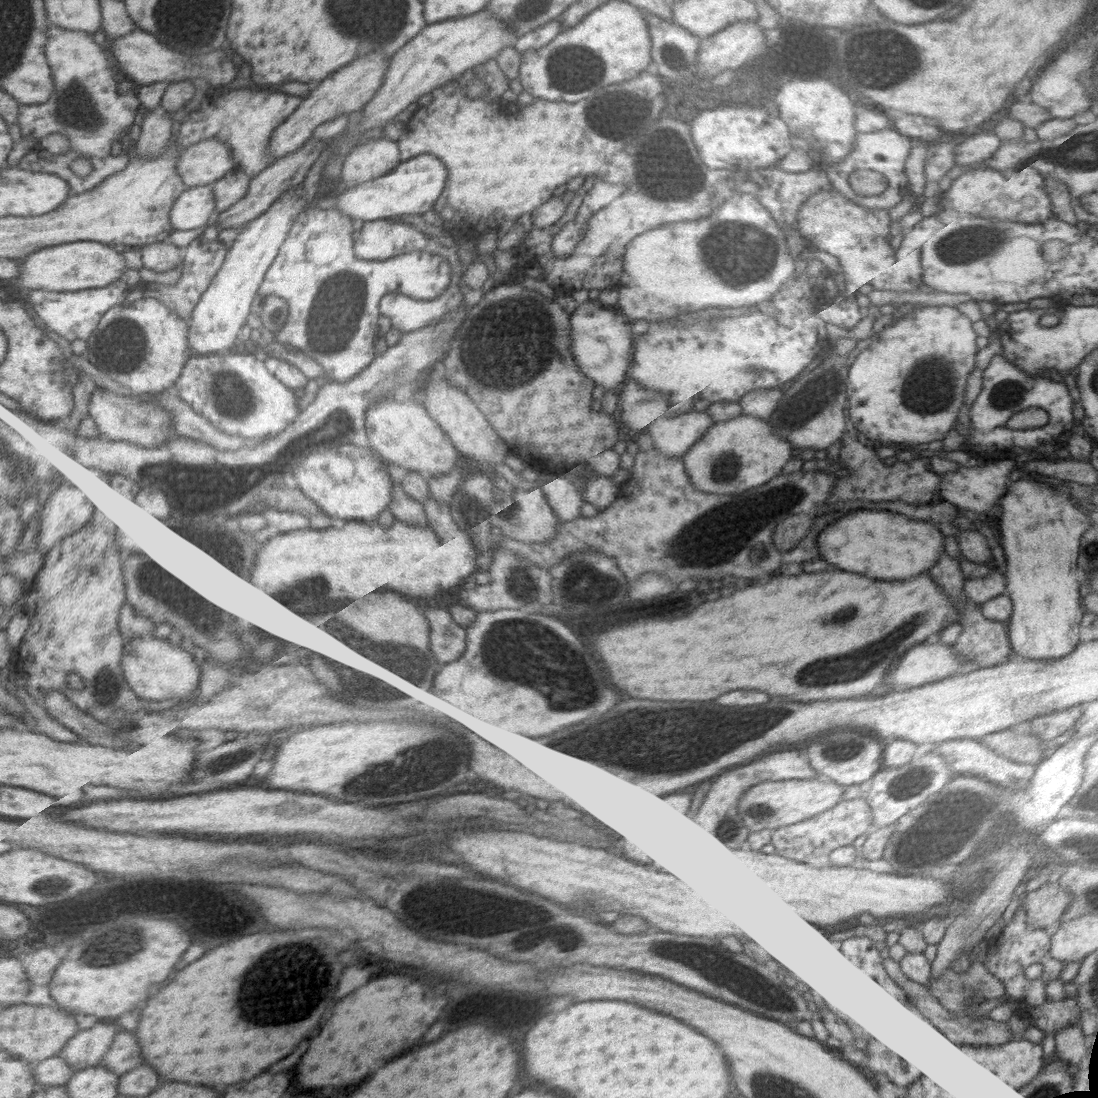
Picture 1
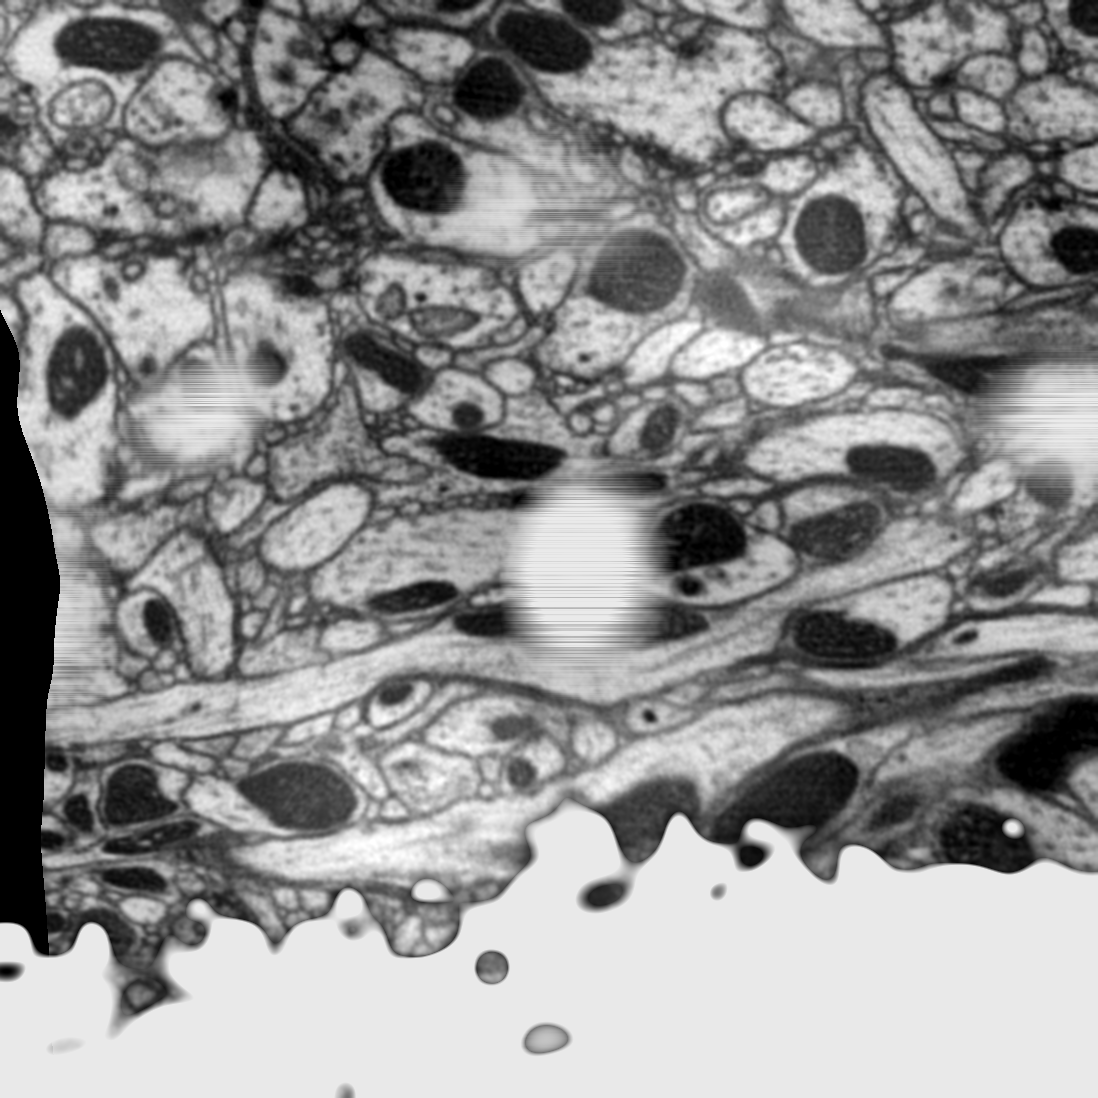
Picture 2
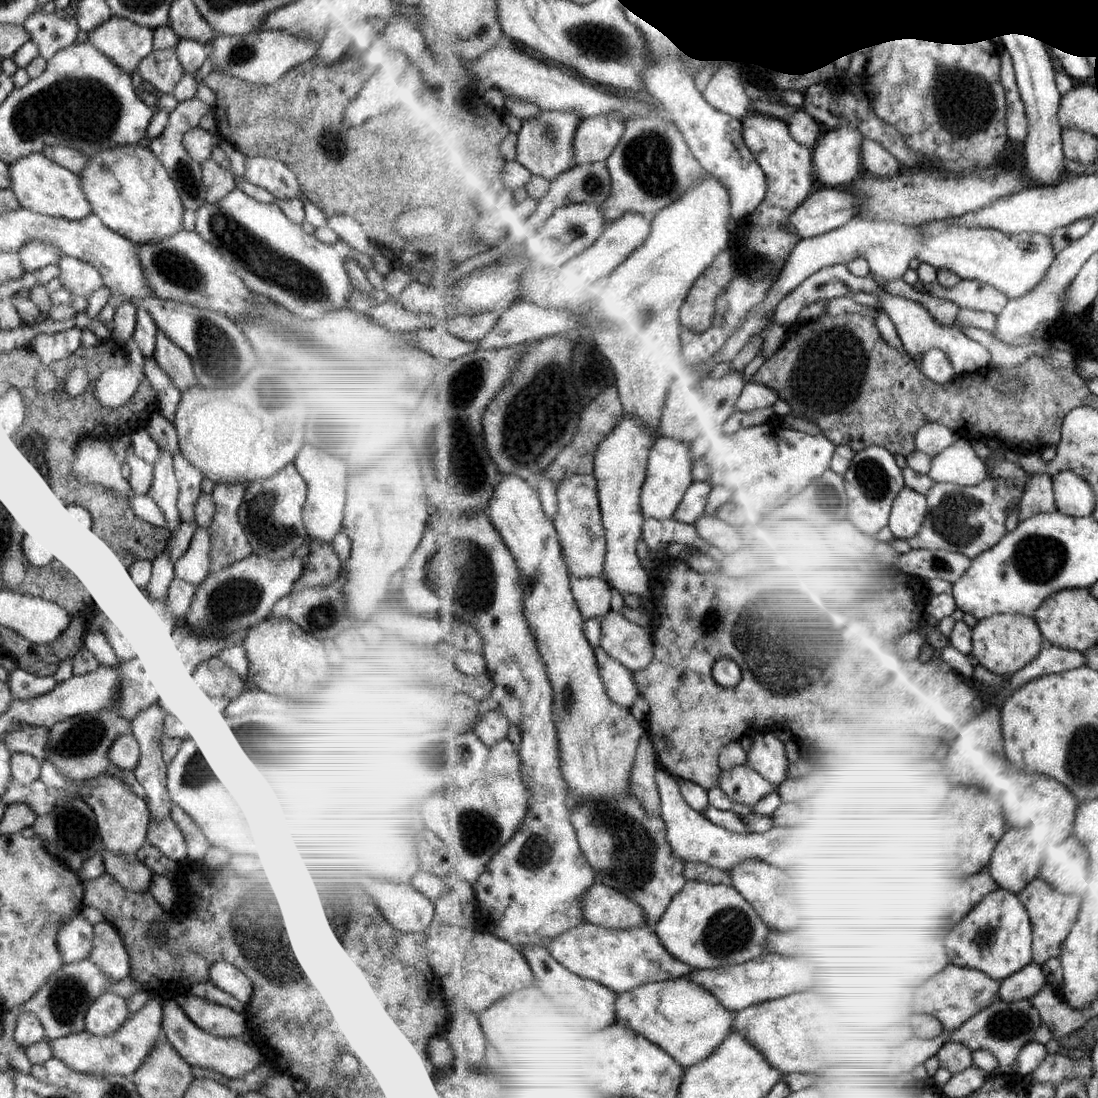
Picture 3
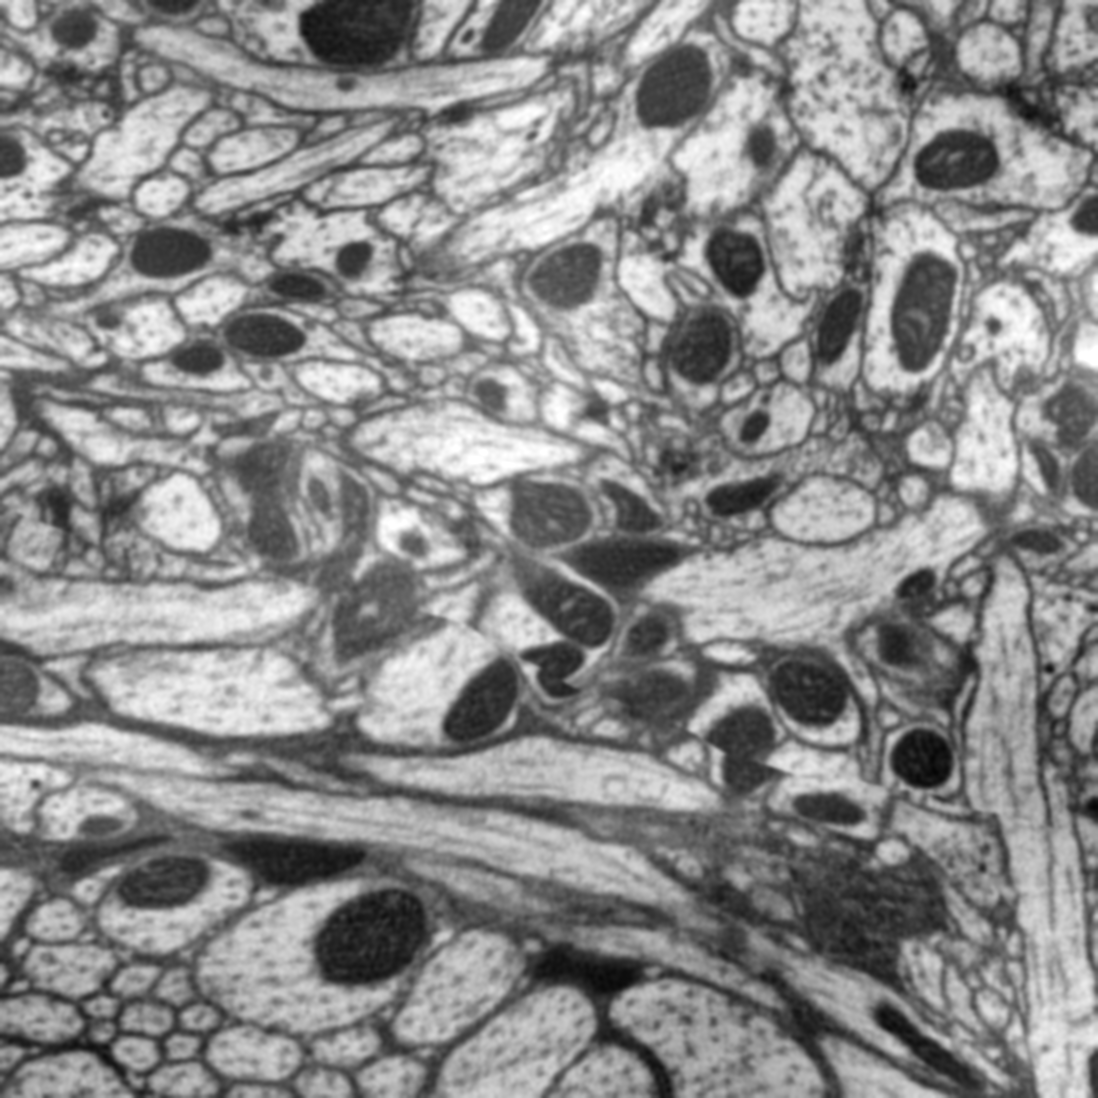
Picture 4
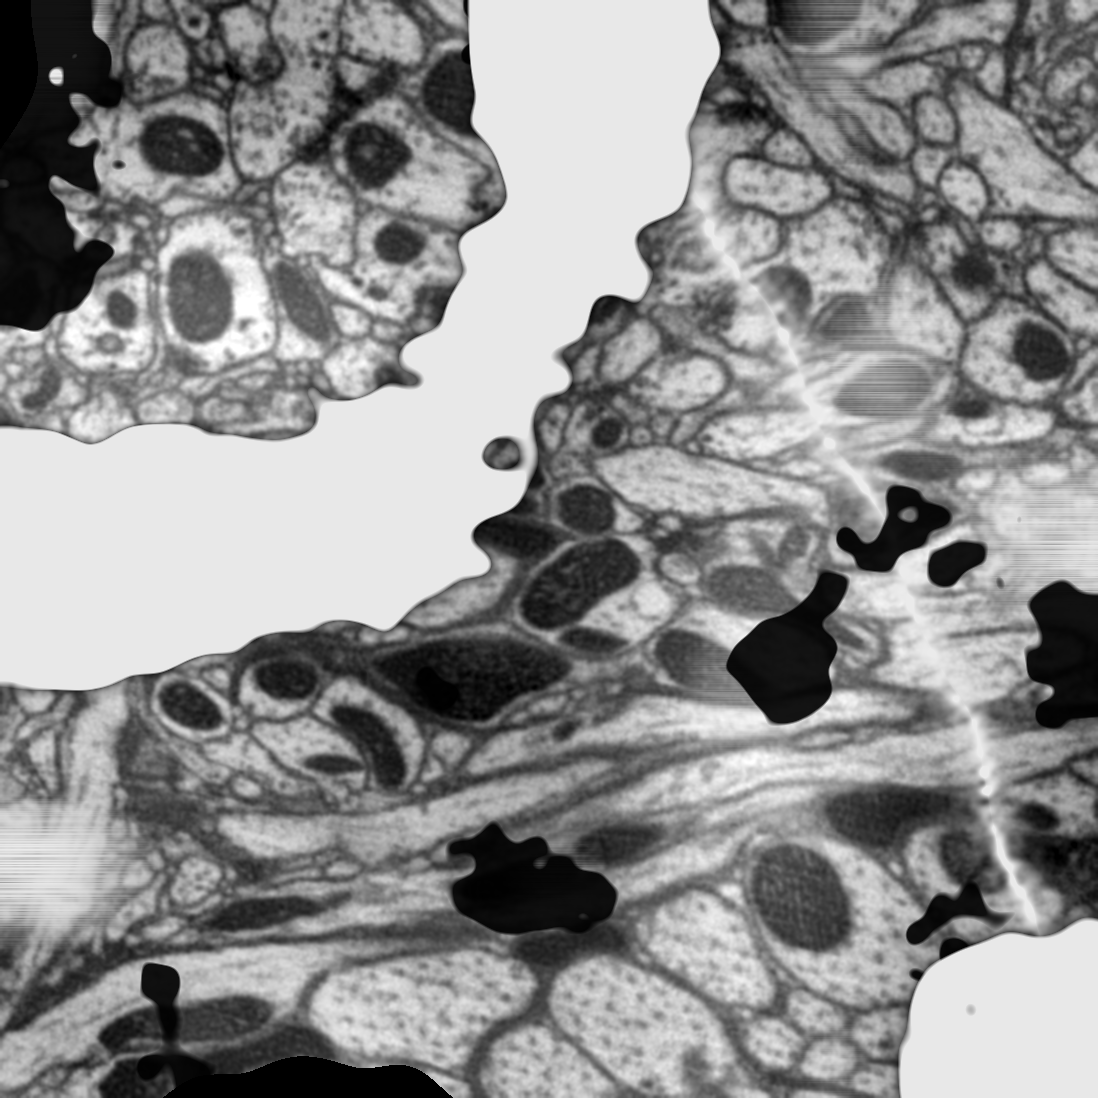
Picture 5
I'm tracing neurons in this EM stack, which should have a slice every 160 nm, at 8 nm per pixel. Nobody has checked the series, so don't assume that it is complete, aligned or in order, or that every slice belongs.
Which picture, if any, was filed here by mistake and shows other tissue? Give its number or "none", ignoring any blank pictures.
3

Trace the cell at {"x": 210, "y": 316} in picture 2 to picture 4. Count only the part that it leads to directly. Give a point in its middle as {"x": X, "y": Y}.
{"x": 1064, "y": 244}

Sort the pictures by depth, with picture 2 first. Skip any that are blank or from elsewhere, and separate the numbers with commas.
2, 1, 5, 4

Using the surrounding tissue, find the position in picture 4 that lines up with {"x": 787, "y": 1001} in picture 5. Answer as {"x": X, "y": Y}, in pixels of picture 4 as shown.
{"x": 361, "y": 1043}

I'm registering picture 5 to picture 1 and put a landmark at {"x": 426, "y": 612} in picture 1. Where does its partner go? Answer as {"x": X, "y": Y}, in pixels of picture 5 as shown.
{"x": 695, "y": 539}

